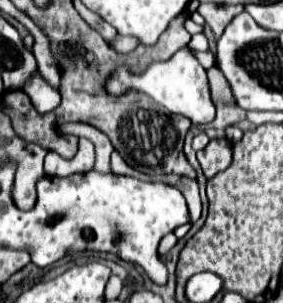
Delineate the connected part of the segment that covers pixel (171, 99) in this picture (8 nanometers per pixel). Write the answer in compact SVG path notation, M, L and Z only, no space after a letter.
M190 48L178 50L166 62L152 62L144 72L132 72L128 66L116 68L104 82L104 90L110 96L124 96L128 92L148 94L156 104L168 108L172 114L182 114L192 120L192 124L208 124L214 120L214 104L210 100L210 86L206 70L196 62Z

